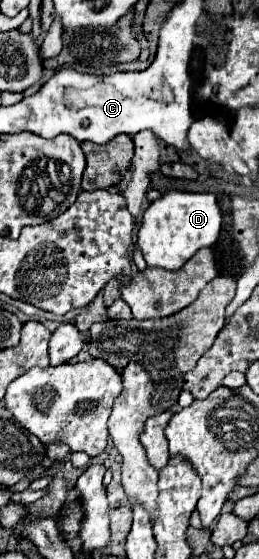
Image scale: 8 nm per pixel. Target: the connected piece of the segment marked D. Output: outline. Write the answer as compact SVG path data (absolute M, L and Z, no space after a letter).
M168 191L160 199L152 201L150 207L144 211L136 247L142 251L148 267L176 271L198 249L212 247L220 235L220 227L222 227L222 213L212 193Z

